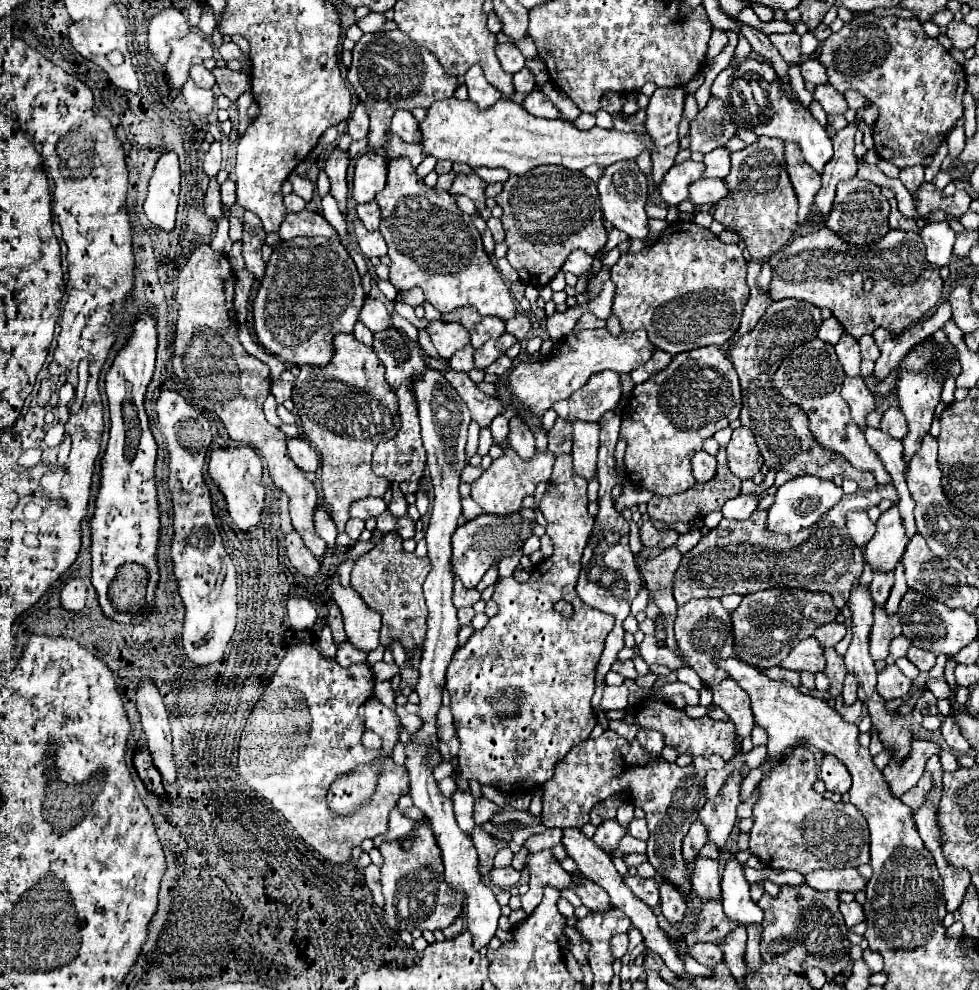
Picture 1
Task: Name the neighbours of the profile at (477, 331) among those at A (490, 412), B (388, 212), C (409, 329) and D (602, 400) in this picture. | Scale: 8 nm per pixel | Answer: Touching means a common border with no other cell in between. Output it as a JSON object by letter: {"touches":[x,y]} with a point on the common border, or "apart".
{"A":"apart","B":{"touches":[477,312]},"C":"apart","D":"apart"}

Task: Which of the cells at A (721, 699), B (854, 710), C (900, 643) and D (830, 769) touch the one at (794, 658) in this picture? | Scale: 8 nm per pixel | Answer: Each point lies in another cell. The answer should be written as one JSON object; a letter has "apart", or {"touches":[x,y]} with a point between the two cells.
{"A":"apart","B":"apart","C":"apart","D":"apart"}

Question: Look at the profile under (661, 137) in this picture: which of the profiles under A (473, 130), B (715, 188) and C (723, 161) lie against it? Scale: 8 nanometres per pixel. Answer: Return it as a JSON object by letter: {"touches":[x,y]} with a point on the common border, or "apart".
{"A":{"touches":[651,140]},"B":"apart","C":"apart"}

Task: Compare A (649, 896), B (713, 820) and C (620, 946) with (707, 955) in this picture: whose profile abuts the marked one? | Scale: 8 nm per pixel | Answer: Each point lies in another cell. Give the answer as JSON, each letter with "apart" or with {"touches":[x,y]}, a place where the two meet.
{"A":"apart","B":"apart","C":"apart"}

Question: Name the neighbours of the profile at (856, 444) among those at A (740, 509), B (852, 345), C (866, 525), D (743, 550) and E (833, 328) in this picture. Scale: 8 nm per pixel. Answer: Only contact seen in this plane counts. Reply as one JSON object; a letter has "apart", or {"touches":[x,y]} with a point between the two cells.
{"A":"apart","B":{"touches":[839,361]},"C":"apart","D":{"touches":[884,484]},"E":{"touches":[825,340]}}

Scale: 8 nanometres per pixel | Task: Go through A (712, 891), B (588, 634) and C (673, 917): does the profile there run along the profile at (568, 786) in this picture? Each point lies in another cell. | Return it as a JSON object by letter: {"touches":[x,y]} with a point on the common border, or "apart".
{"A":{"touches":[691,886]},"B":{"touches":[562,758]},"C":{"touches":[674,887]}}

